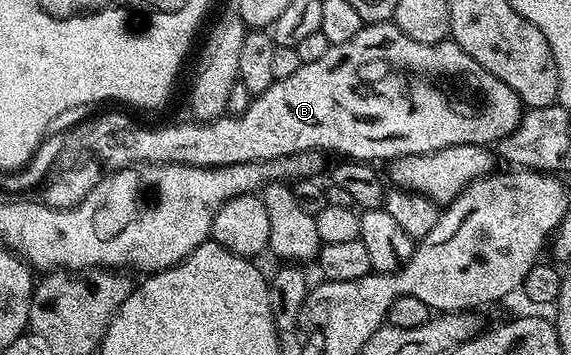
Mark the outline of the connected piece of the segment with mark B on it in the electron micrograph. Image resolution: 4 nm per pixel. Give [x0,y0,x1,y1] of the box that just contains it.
[43,22,523,208]

